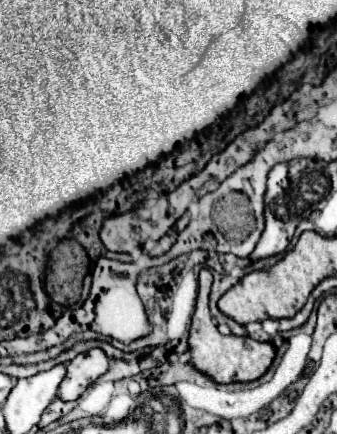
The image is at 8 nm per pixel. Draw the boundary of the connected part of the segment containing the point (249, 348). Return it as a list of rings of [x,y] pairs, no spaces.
[[[200,270],[198,274],[198,300],[196,300],[196,312],[192,318],[190,338],[188,338],[188,350],[190,350],[190,364],[206,374],[212,382],[218,384],[230,384],[230,382],[252,382],[260,378],[272,364],[274,358],[274,346],[270,342],[256,342],[248,336],[222,336],[216,328],[214,318],[208,310],[208,294],[212,286],[212,274],[210,270]]]

